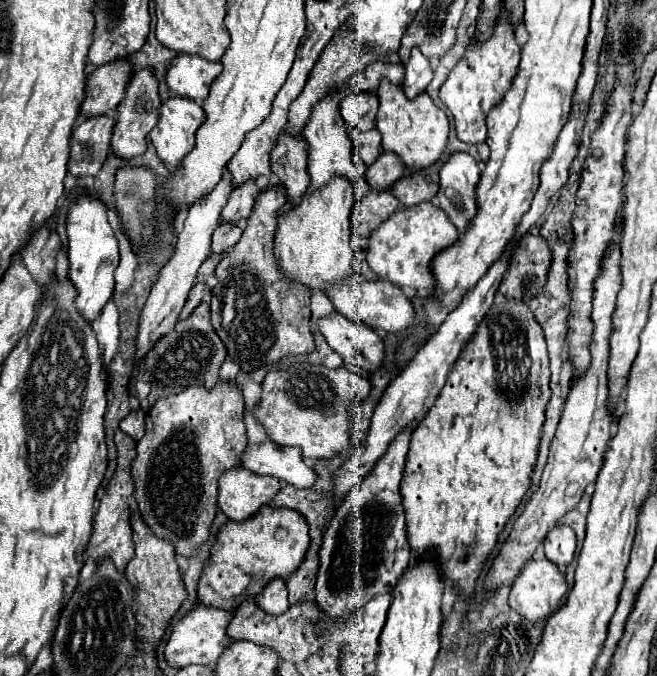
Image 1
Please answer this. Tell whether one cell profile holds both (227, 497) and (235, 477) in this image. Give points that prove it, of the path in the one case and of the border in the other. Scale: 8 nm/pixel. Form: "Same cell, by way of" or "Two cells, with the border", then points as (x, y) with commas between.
Same cell, by way of (226, 487)

